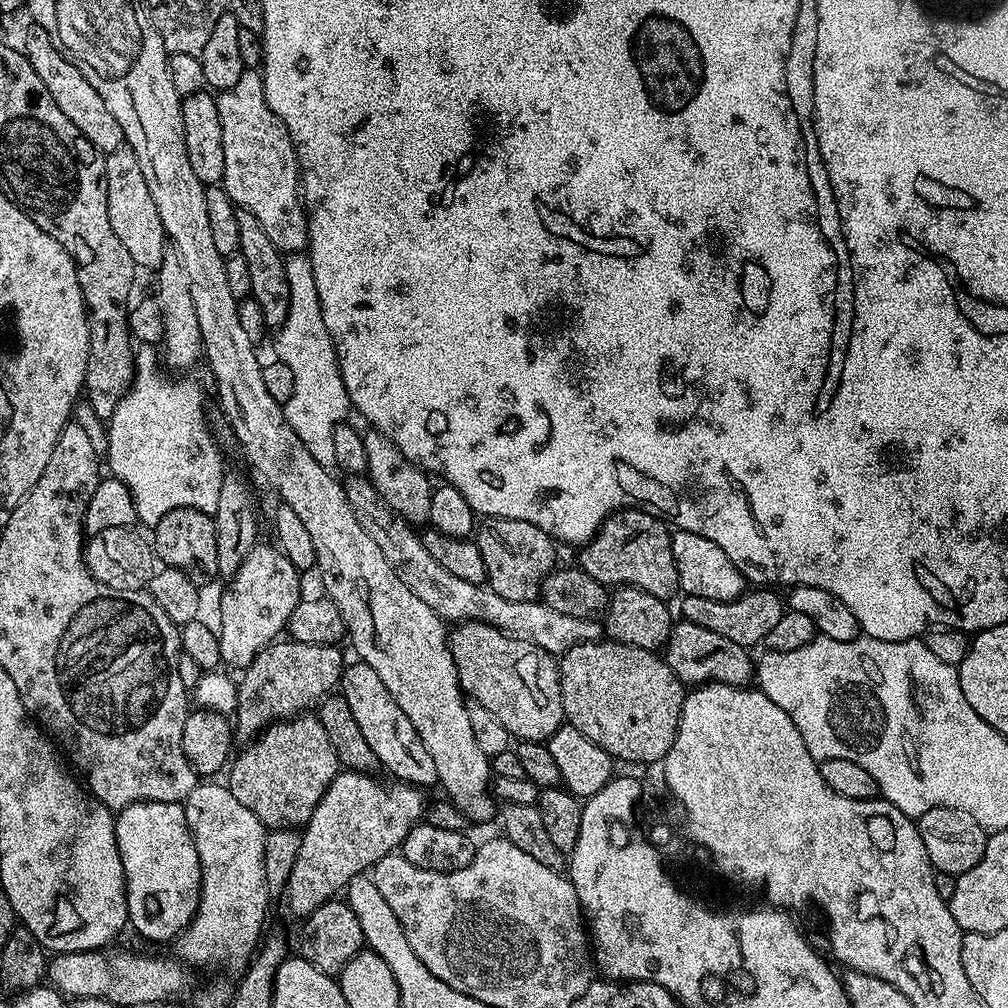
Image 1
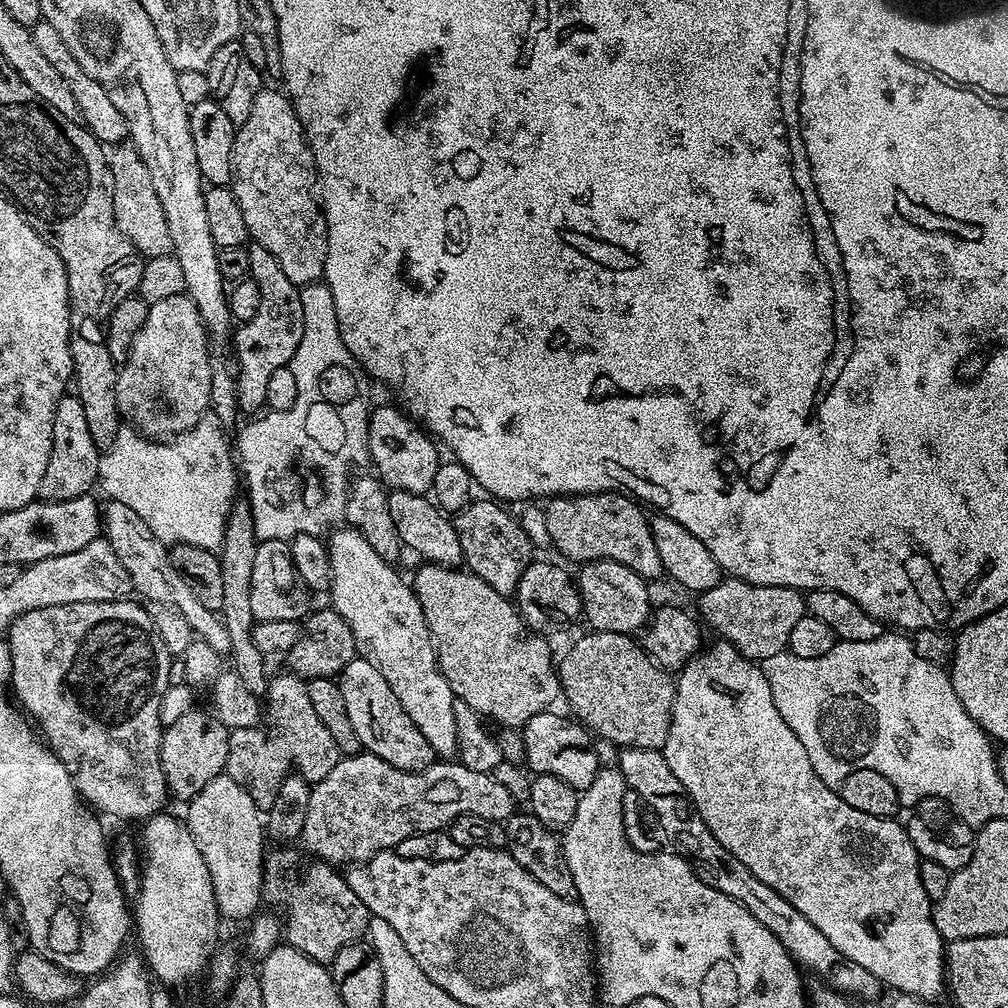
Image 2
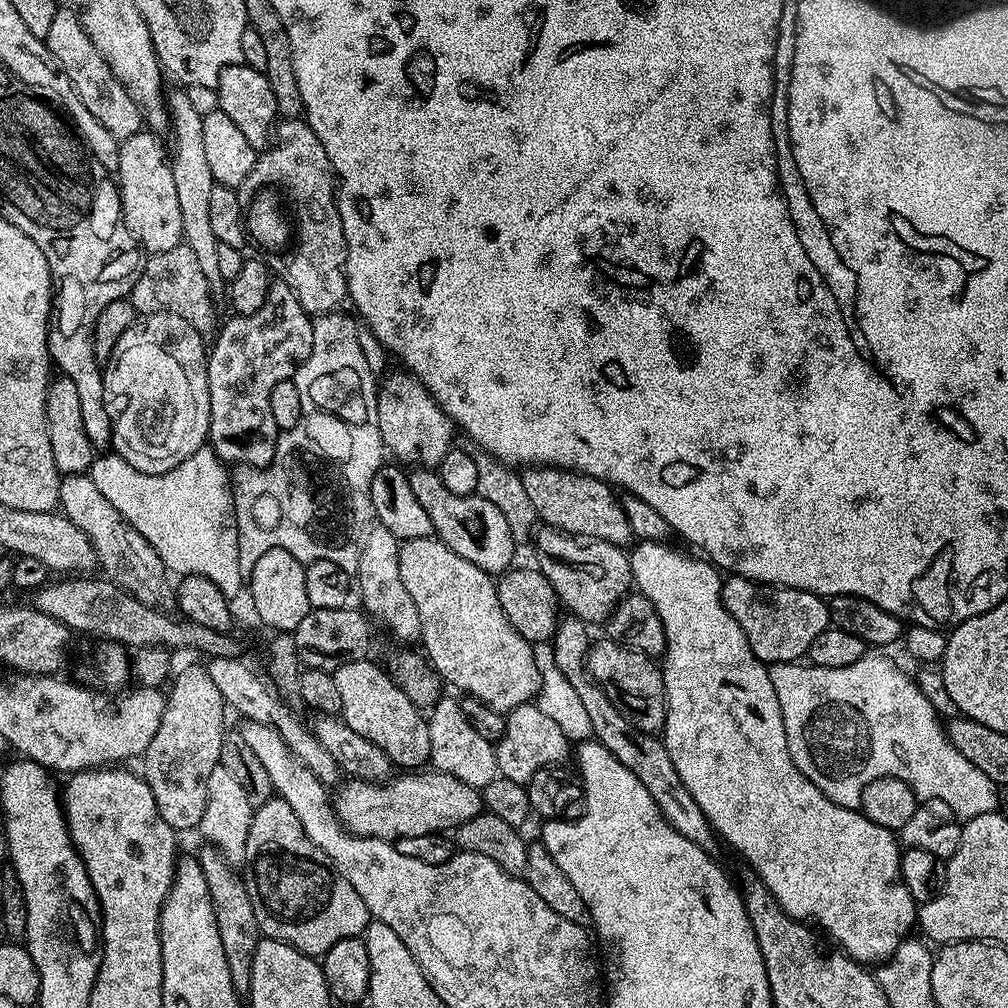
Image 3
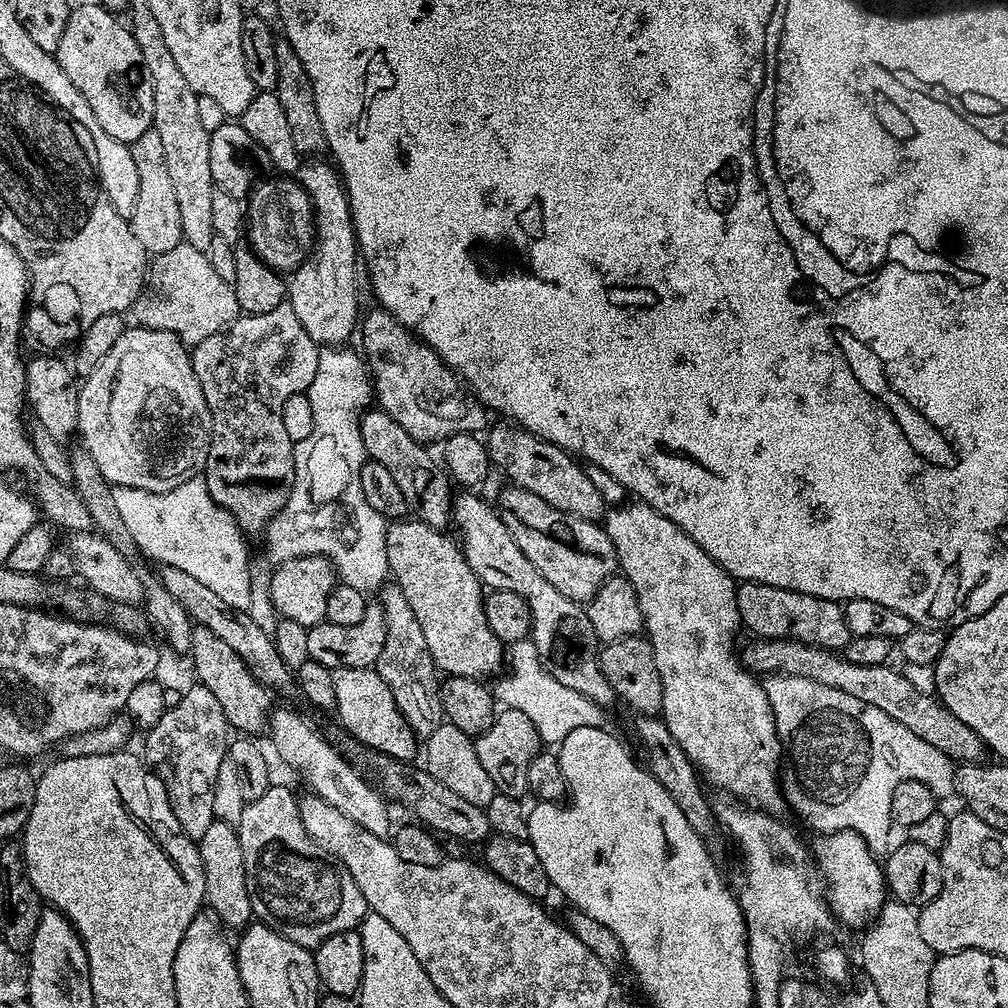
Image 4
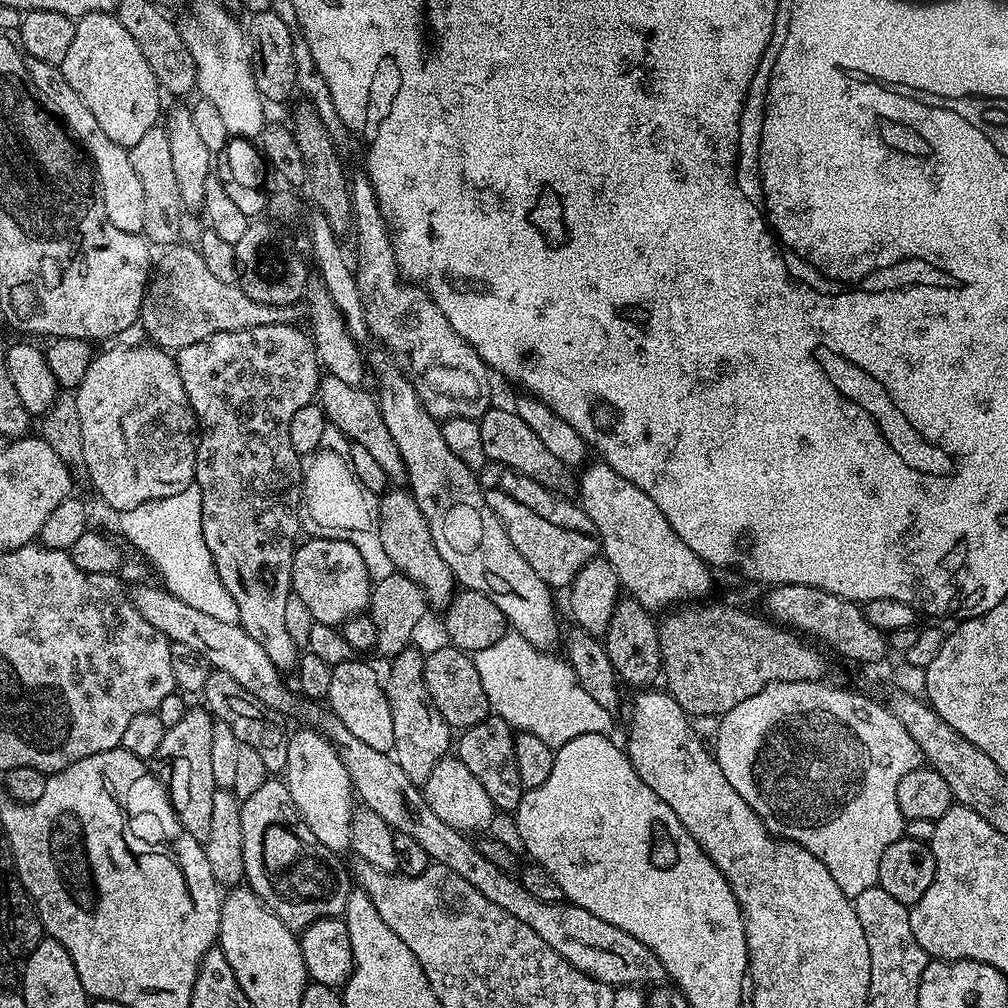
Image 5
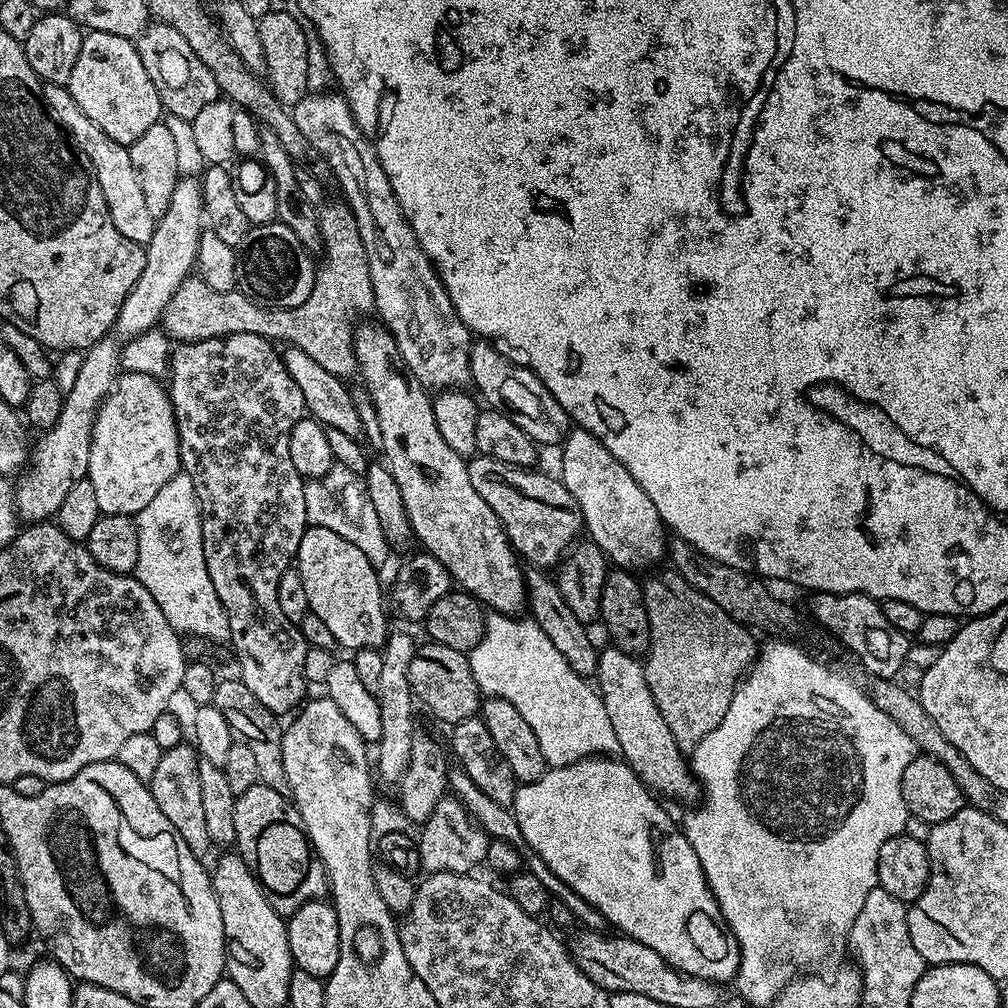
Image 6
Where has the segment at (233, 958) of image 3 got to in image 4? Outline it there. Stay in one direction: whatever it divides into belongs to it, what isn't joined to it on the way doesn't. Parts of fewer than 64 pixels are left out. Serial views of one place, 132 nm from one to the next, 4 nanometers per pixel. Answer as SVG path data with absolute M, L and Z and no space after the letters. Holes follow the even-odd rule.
M213 820L212 824L202 834L198 842L200 857L202 858L202 870L206 878L206 890L204 899L207 907L213 908L218 918L223 922L225 929L243 930L253 923L252 907L250 906L250 890L246 890L246 861L242 859L242 842L237 825L228 824L225 820Z

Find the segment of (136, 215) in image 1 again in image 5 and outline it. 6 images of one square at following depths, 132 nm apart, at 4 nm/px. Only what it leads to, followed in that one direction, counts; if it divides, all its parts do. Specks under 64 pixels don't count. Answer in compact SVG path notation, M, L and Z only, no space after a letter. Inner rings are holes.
M157 126L146 130L146 135L139 142L134 142L134 146L128 149L130 166L134 166L134 174L138 174L138 179L142 181L142 211L144 230L143 235L147 237L153 245L171 246L181 239L180 223L184 220L186 209L183 204L182 195L179 193L179 182L173 169L173 155L170 154L170 138L164 126Z

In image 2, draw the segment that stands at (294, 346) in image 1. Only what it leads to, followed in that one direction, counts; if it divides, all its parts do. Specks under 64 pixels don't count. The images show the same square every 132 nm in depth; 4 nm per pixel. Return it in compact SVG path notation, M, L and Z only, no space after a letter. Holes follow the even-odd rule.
M317 282L314 284L306 284L300 288L300 297L302 298L302 322L304 323L304 329L302 330L302 340L298 342L298 350L294 354L294 358L291 362L292 373L294 374L295 380L298 382L298 402L294 402L294 406L290 406L290 410L286 410L285 412L273 412L269 411L267 413L268 416L261 415L259 418L261 420L256 420L253 424L248 424L244 429L241 427L239 429L240 437L237 440L234 440L235 447L238 449L238 468L241 473L244 472L253 472L256 476L261 476L264 480L269 480L272 484L252 484L248 488L248 495L246 495L246 501L249 504L249 508L253 514L253 522L254 522L254 534L256 535L257 541L261 540L282 540L285 542L290 542L295 538L298 534L310 534L311 536L318 536L321 538L327 537L329 533L333 531L337 526L343 525L345 523L344 511L346 510L346 502L348 501L348 489L350 487L350 477L353 475L352 467L355 464L360 464L369 459L368 454L368 413L370 411L370 403L368 404L368 384L370 385L369 377L366 375L363 368L361 368L360 364L357 360L350 354L350 350L346 348L346 342L342 340L342 334L340 333L340 327L338 326L338 314L334 310L334 294L330 294L330 290L328 289L328 285L323 282Z

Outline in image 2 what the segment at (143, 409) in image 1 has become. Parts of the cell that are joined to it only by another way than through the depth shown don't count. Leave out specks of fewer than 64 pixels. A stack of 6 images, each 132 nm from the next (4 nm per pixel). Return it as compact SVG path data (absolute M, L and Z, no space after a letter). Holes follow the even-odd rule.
M211 414L203 416L189 432L167 442L157 442L128 426L121 427L114 442L101 455L99 491L104 491L109 501L117 500L130 506L161 543L167 546L189 544L216 552L223 542L227 518L237 497L238 464L234 459L233 445L227 438L218 418Z

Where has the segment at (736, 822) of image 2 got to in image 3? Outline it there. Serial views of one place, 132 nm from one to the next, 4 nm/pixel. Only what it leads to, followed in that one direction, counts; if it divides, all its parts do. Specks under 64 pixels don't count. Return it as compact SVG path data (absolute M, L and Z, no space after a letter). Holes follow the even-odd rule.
M660 538L641 540L631 549L630 559L633 585L638 589L639 595L646 597L654 606L664 631L662 671L664 673L664 704L668 709L664 715L662 739L668 751L670 762L674 762L674 770L678 770L678 778L682 778L688 793L692 795L694 802L698 802L702 814L706 814L713 832L723 843L725 840L734 851L741 852L748 859L749 866L756 871L753 873L770 890L770 894L774 894L774 898L782 906L784 912L794 917L795 920L811 922L817 929L820 927L822 931L829 932L840 943L837 945L847 952L853 960L861 962L887 960L894 954L896 947L911 933L908 931L914 928L918 920L918 905L900 878L902 848L893 829L883 828L870 822L868 816L855 808L835 804L830 798L826 798L826 794L822 794L822 790L818 790L818 786L814 786L814 782L806 779L802 770L798 770L798 766L794 766L794 758L790 754L786 742L786 726L782 722L782 710L778 706L778 694L774 694L774 682L770 682L768 668L764 661L756 657L754 650L750 650L750 642L746 642L746 634L742 634L742 626L738 626L738 622L734 622L732 615L724 609L722 594L720 593L721 569L699 555L696 555L697 557L687 556L686 553L679 552L678 549L671 548L670 545L664 543L668 542Z

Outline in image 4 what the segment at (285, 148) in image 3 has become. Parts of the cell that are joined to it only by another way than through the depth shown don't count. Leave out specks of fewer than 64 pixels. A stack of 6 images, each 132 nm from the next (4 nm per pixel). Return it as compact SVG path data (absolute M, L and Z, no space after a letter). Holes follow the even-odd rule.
M320 158L313 160L316 160L313 164L301 163L298 181L308 193L315 212L315 245L307 259L291 273L286 284L286 303L294 310L294 314L298 314L298 322L306 326L306 334L310 334L310 338L317 346L344 346L349 343L352 331L355 328L357 331L358 317L361 315L360 300L356 297L356 260L358 264L356 231L352 225L348 193L344 191L344 181L339 171L331 163L323 164Z

